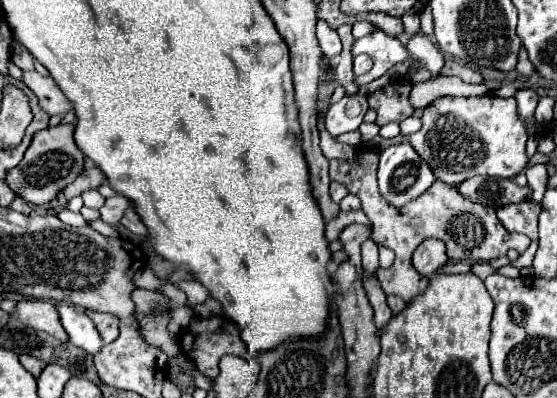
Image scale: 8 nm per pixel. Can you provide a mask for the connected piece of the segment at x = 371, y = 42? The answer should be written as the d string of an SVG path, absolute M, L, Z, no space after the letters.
M374 26L374 32L356 40L352 46L352 54L368 54L374 60L374 68L361 76L356 76L356 84L358 86L366 85L376 78L380 78L388 68L396 66L396 64L404 64L410 62L410 70L420 70L424 68L424 64L414 58L406 46L400 42L400 38L392 38L390 34L384 34L384 30Z

